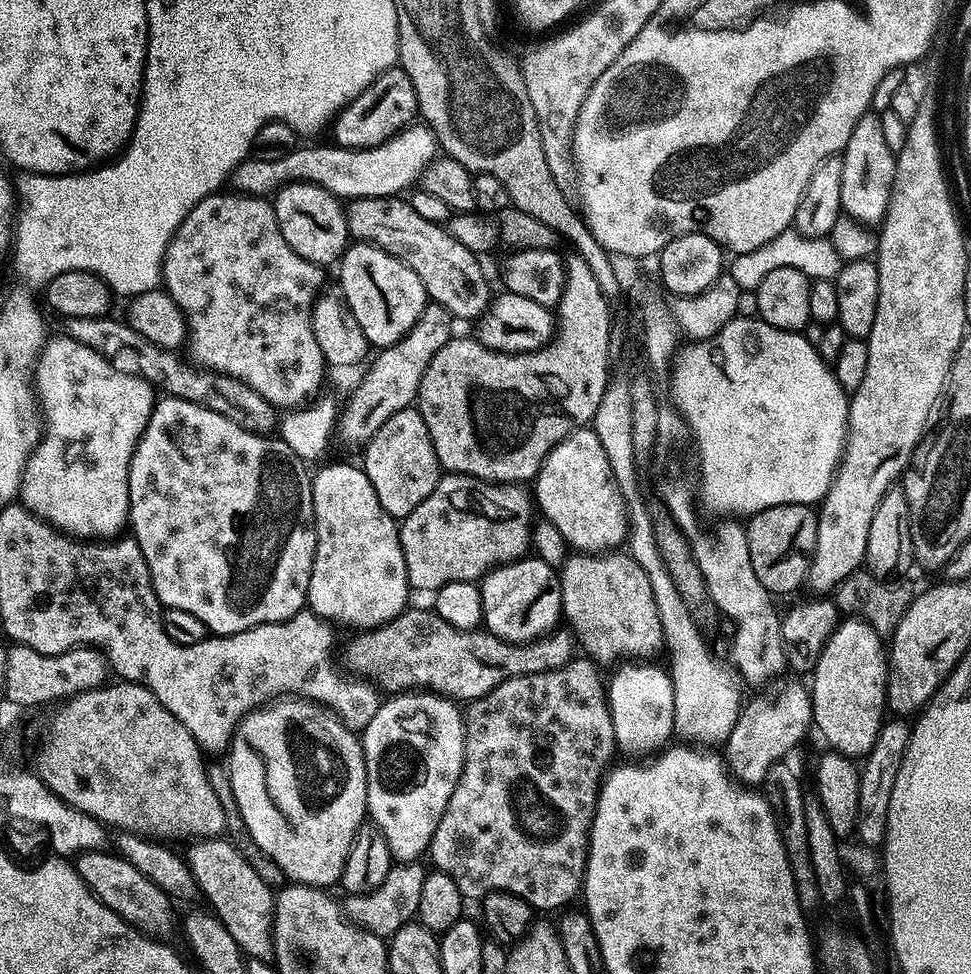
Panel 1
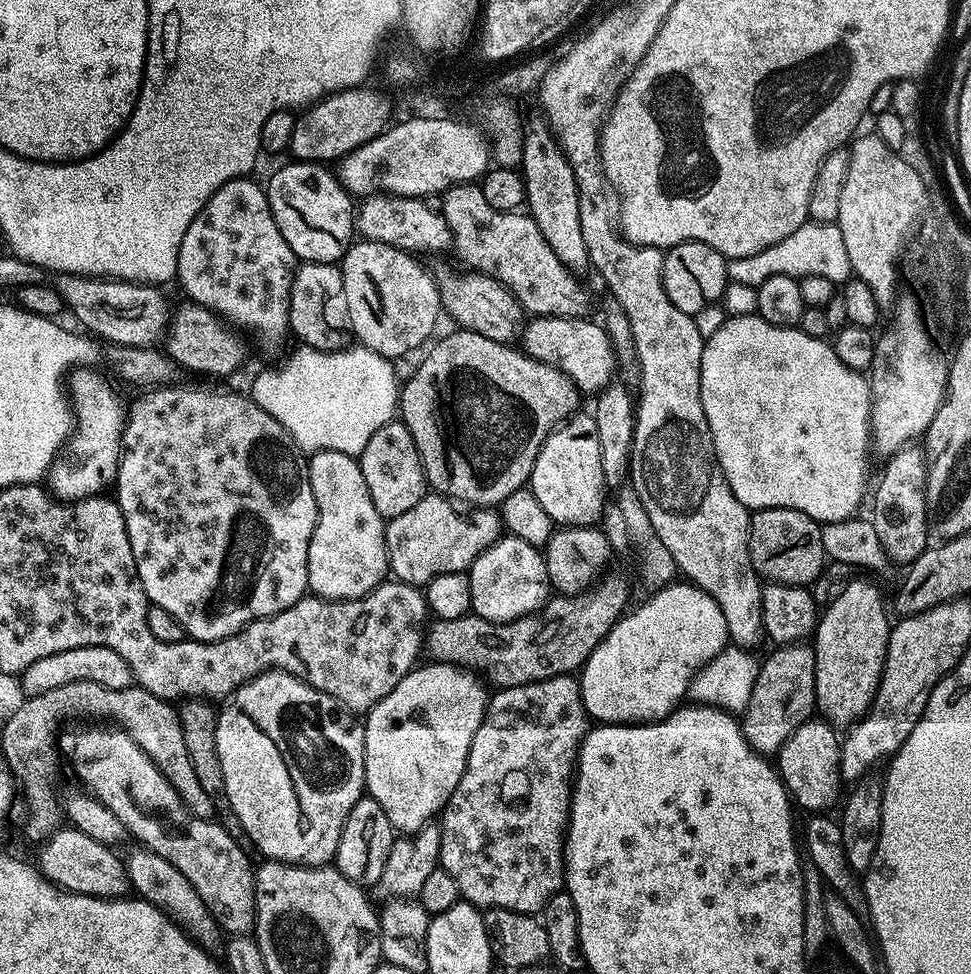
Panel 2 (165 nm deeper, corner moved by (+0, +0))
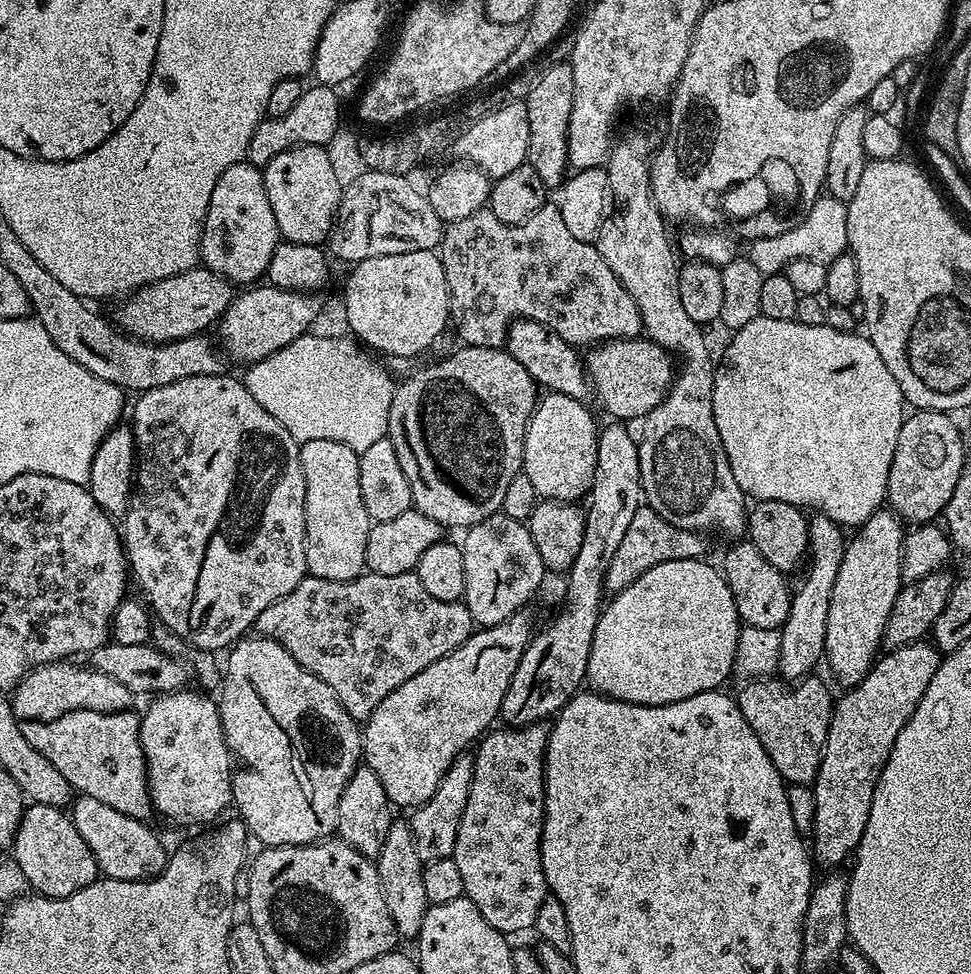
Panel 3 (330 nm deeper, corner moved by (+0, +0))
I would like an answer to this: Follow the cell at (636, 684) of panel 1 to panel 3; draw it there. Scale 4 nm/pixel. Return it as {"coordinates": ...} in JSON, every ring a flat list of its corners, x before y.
{"coordinates":[[703,559,662,562,603,605,586,677,595,691,622,702,662,706,682,702,694,694,717,691,723,685,720,683,733,675,742,621,721,569,704,563]]}

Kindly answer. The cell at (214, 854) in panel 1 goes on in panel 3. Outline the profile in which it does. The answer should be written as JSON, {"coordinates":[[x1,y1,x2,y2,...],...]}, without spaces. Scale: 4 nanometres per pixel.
{"coordinates":[[111,702,108,704,80,704,80,708,76,708,76,704,72,704,72,708,64,708,64,710,72,712,74,716,64,716,64,720,56,720,56,724,48,724,48,728,44,728,44,724,24,724,24,722,21,722,19,729,22,730,22,736,26,738,26,740,30,742,30,746,38,750,56,770,61,771,62,776,70,782,73,791,90,798,95,798,98,802,102,802,103,805,113,806,114,810,119,810,122,814,126,814,128,817,134,817,136,820,149,819,149,814,152,814,151,792,148,790,147,768,145,766,144,751,141,750,140,744,141,717,139,713,132,712,133,709,130,708,122,708,118,704,113,705]]}

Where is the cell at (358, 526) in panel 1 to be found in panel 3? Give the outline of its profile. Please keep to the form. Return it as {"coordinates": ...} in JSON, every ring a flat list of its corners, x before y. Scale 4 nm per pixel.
{"coordinates":[[318,438,317,440,303,441,300,444,300,461,302,462,302,474,306,478,306,566,308,567,308,575,326,578,327,580,352,580,365,571,366,538,370,534,373,525,373,521,369,520,366,514,366,506,362,502,362,490,358,486,358,462,360,457,354,450,350,450,348,444]]}

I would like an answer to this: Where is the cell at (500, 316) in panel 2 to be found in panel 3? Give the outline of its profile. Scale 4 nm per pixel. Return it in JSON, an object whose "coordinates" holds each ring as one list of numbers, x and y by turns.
{"coordinates":[[513,320,508,326,506,350,532,375,541,389,561,392,575,400,587,401,590,396,590,381,585,361,573,345,567,344,554,330,533,320]]}

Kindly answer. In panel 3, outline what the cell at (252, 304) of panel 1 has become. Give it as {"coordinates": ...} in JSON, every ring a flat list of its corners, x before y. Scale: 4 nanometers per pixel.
{"coordinates":[[247,162,230,166,230,170,226,170,218,178,214,186,214,194,210,194,210,206,204,219,204,229,200,239,199,263,211,272,225,276,234,286,252,286,259,281,256,280,259,276,261,279,267,273,270,258,274,258,274,250,281,243,278,222,274,222,274,210,270,210,270,198,266,194,263,171]]}

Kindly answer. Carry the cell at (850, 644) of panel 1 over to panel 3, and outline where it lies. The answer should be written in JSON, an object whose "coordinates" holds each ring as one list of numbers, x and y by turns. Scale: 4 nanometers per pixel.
{"coordinates":[[881,510,859,525,855,532,856,537,845,543,842,566,838,578,834,578,824,647,826,664,832,667,837,682,845,684,843,687,848,690,866,678,881,651,884,627,890,610,894,610,894,598,898,598,902,587,900,571,906,528,895,512]]}

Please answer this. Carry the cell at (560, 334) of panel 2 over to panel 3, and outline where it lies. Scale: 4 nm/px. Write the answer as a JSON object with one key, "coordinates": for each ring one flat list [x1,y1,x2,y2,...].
{"coordinates":[[647,338,606,340,591,349,586,356,586,371,594,396,620,422,639,421,650,415,666,398,674,379,674,356,669,349]]}

